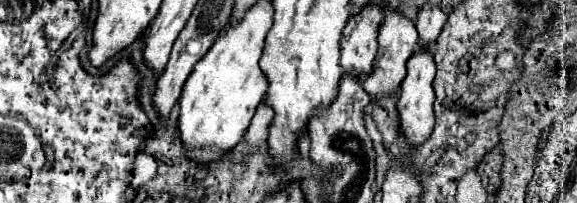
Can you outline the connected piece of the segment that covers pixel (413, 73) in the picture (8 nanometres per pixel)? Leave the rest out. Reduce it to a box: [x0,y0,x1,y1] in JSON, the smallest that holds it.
[397,50,435,148]

